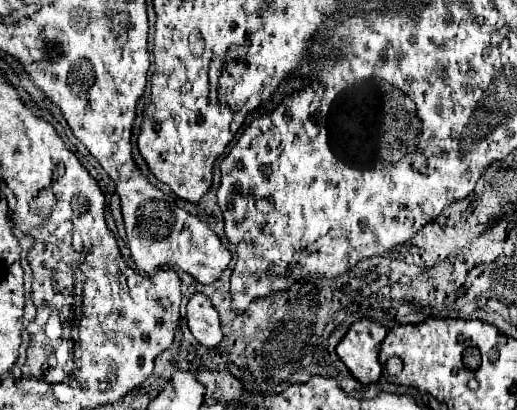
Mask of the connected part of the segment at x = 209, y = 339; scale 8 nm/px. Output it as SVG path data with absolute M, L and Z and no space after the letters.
M196 292L188 306L186 306L186 322L194 338L208 348L214 348L220 344L222 334L220 334L220 318L218 312L214 310L212 302L208 296Z

